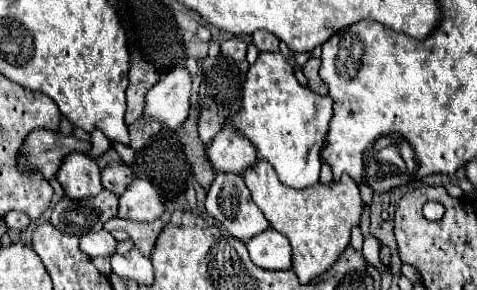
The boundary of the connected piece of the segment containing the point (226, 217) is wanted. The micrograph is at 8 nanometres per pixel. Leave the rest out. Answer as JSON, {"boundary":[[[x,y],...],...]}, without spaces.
{"boundary":[[[218,173],[216,175],[216,179],[208,191],[208,197],[206,197],[206,211],[222,229],[226,229],[232,237],[236,237],[242,243],[246,243],[248,239],[252,239],[254,235],[262,233],[270,227],[264,213],[254,205],[250,189],[244,185],[242,177],[234,175],[234,173]]]}

